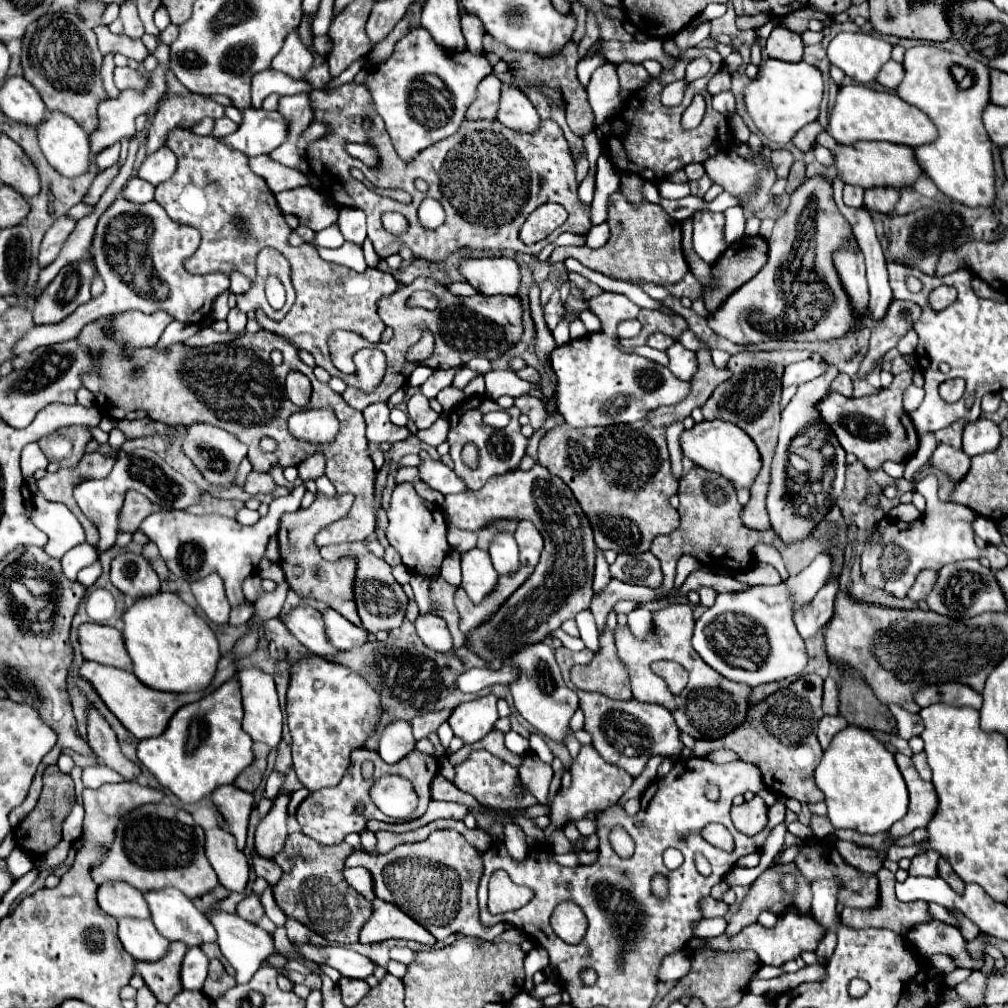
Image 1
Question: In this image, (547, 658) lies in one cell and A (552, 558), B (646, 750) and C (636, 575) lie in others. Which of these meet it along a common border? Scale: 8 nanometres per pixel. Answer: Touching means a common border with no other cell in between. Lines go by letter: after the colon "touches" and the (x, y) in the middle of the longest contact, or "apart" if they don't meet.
A: touches (521, 646)
B: touches (564, 679)
C: apart

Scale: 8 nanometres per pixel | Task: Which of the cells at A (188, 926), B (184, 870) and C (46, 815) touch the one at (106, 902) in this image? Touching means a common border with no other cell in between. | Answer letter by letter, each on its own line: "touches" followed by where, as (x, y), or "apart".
A: touches (146, 904)
B: touches (124, 882)
C: apart

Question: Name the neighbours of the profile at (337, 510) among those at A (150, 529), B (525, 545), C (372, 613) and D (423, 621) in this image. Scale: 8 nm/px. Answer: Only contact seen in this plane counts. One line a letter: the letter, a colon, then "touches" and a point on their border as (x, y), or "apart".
A: touches (282, 515)
B: apart
C: touches (353, 579)
D: apart

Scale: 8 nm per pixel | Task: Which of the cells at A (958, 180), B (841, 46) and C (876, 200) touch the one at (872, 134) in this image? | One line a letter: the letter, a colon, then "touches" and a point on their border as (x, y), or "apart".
A: touches (923, 113)
B: touches (860, 83)
C: apart

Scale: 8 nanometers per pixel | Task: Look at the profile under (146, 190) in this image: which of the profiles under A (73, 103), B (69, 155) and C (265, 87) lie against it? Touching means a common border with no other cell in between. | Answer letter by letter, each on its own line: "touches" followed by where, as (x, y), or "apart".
A: apart
B: apart
C: apart

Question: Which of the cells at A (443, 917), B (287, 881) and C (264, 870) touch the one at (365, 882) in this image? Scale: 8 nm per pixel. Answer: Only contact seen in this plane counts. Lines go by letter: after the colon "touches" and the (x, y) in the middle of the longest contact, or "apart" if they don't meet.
A: touches (368, 872)
B: touches (353, 886)
C: apart

